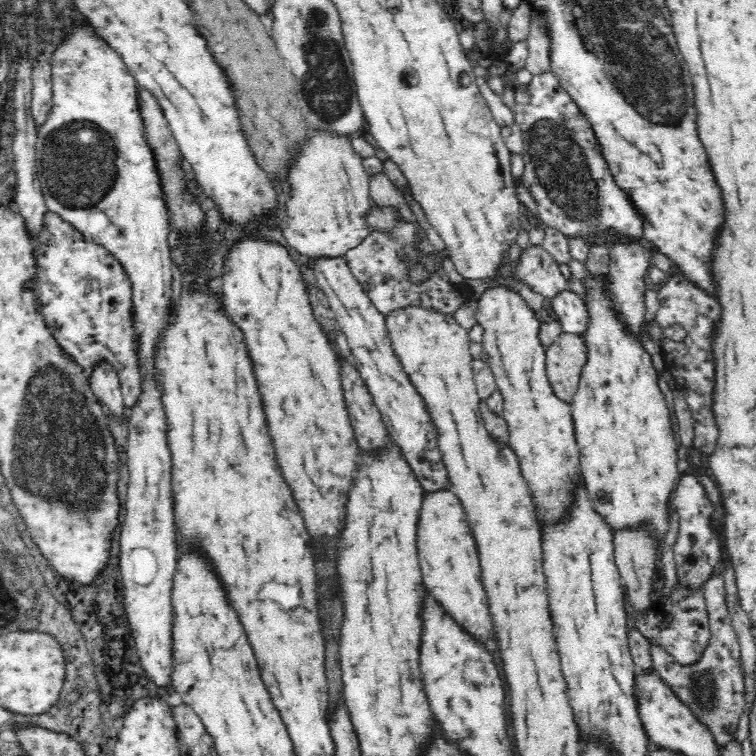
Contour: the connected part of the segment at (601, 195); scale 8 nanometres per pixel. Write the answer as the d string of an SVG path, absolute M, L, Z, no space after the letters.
M552 71L533 75L531 83L516 85L515 106L512 109L515 124L520 126L524 141L521 153L526 164L521 183L534 198L540 220L569 238L584 239L590 244L598 243L599 238L606 236L644 244L643 215L627 191L619 187L595 129L588 121L587 115L583 113L582 107L568 94L557 75Z

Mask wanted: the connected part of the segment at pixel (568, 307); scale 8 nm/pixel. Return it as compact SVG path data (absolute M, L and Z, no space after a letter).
M568 289L551 299L551 303L558 320L562 323L564 333L588 338L592 316L584 297Z

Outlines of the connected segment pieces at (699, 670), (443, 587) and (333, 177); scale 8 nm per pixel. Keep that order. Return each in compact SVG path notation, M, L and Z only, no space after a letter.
M725 561L720 564L717 569L718 574L714 575L706 584L704 588L703 597L706 601L706 608L709 614L709 623L712 629L712 638L706 647L704 656L693 665L678 665L674 657L658 642L655 638L646 639L646 645L650 649L650 656L652 657L656 674L668 685L677 695L679 695L684 704L687 704L693 713L712 729L712 734L715 735L716 742L720 745L730 742L735 738L736 729L738 728L738 720L744 708L744 671L742 670L742 663L740 659L740 644L738 643L738 634L732 625L732 616L728 611L726 605L726 584L722 572L724 571Z
M449 490L425 495L419 520L419 561L428 594L445 614L480 643L497 640L498 626L483 583L479 548L460 499Z
M313 132L312 140L304 149L303 156L296 161L295 169L291 172L292 190L287 192L285 205L287 206L287 217L283 230L284 238L288 246L298 252L306 266L316 268L324 260L344 259L357 246L363 244L371 235L371 228L364 221L364 214L372 202L368 195L367 175L362 165L363 158L352 149L350 138L329 136L328 133Z

